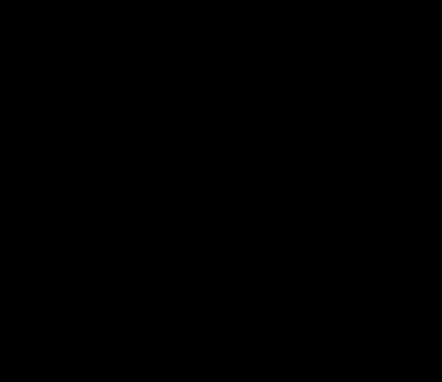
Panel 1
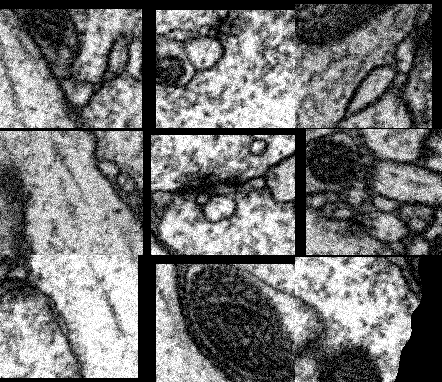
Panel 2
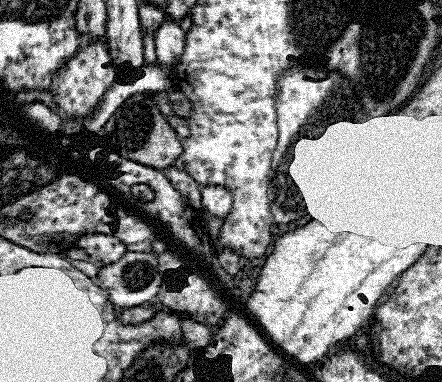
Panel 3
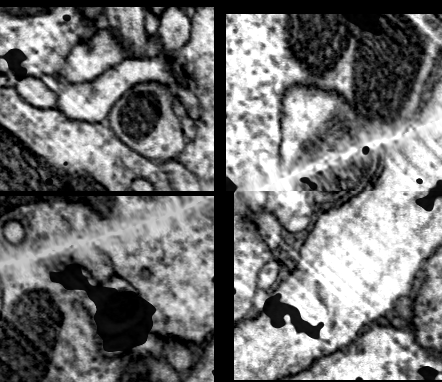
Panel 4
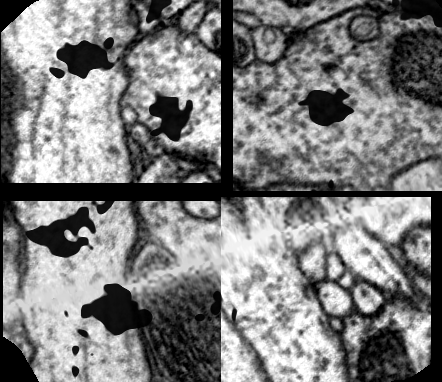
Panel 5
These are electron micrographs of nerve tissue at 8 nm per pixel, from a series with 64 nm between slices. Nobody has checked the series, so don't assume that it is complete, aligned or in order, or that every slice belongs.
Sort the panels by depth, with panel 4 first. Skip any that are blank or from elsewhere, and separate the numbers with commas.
4, 3, 2, 5

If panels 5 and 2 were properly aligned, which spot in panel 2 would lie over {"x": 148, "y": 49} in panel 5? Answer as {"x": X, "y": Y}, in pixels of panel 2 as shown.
{"x": 93, "y": 114}

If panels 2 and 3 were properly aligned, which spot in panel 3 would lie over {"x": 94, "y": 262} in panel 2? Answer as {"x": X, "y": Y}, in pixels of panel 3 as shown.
{"x": 325, "y": 281}

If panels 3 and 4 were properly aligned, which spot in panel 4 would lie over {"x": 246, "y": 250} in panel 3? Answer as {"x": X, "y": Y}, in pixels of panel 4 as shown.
{"x": 288, "y": 225}

